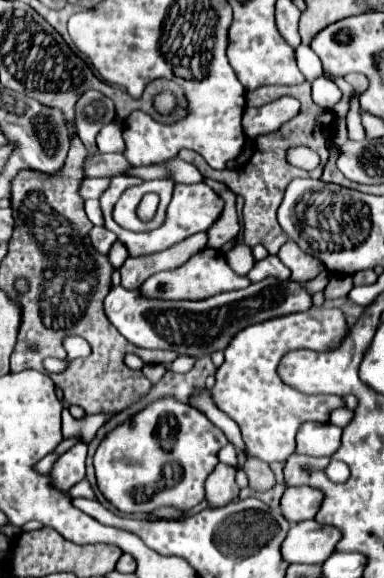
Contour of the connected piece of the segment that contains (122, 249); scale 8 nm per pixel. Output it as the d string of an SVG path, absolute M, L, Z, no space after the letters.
M117 240L115 244L111 246L111 250L109 250L108 256L114 268L118 269L123 265L125 260L129 257L129 254L125 245Z

